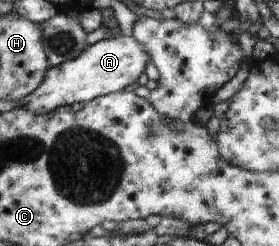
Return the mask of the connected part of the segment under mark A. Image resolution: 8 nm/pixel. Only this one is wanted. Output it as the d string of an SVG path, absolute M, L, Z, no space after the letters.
M118 34L113 39L99 40L94 44L90 44L85 49L69 61L61 63L61 65L53 66L47 69L41 85L21 99L23 103L23 109L25 111L31 111L35 115L45 115L45 113L51 113L52 111L64 109L68 105L73 103L87 103L96 97L101 97L107 94L120 92L128 85L135 83L139 79L139 75L145 71L145 67L151 63L151 57L147 55L145 47L141 45L133 36L125 37L125 35Z

